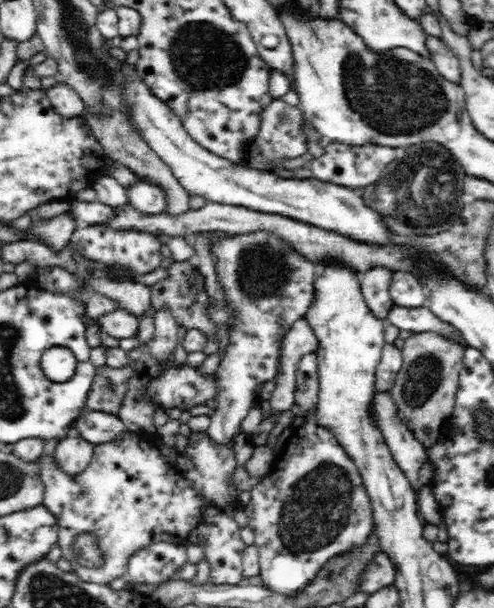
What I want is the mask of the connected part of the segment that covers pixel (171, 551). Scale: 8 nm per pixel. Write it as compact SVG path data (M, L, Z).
M156 540L146 546L139 547L129 556L126 574L128 575L128 580L133 583L155 583L158 586L170 580L171 575L184 564L188 564L185 547L174 545L174 543L166 542L165 540Z

